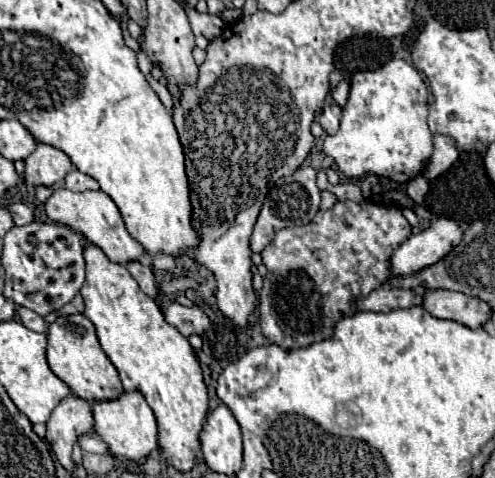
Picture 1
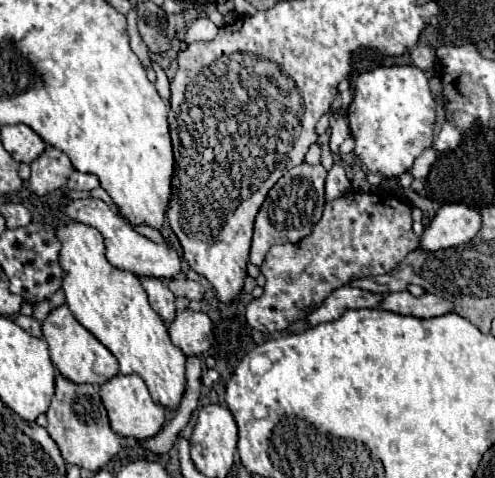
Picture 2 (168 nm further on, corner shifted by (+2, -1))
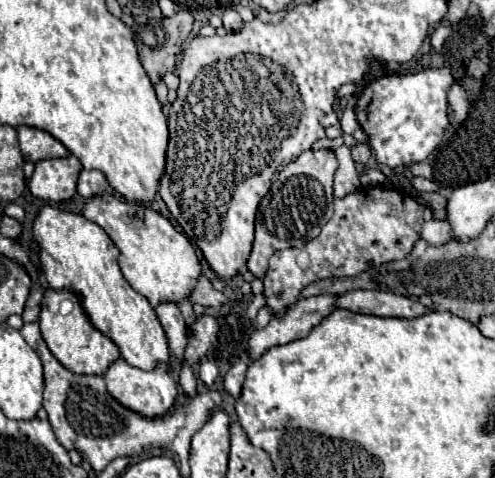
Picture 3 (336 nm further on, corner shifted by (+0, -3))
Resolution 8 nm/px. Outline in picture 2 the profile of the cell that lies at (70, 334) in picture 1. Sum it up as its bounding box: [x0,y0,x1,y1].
[43,305,119,383]

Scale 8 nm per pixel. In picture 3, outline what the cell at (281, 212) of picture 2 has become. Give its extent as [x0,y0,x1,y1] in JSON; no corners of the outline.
[247,149,337,279]

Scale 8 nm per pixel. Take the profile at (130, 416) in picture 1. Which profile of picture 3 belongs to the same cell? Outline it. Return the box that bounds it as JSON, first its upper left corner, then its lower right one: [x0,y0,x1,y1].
[105,359,177,417]

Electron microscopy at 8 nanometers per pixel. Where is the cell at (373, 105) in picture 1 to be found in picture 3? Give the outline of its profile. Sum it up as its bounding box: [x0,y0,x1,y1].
[355,67,455,167]

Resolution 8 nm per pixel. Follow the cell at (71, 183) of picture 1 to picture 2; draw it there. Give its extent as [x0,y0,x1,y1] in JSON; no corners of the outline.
[67,171,99,191]

